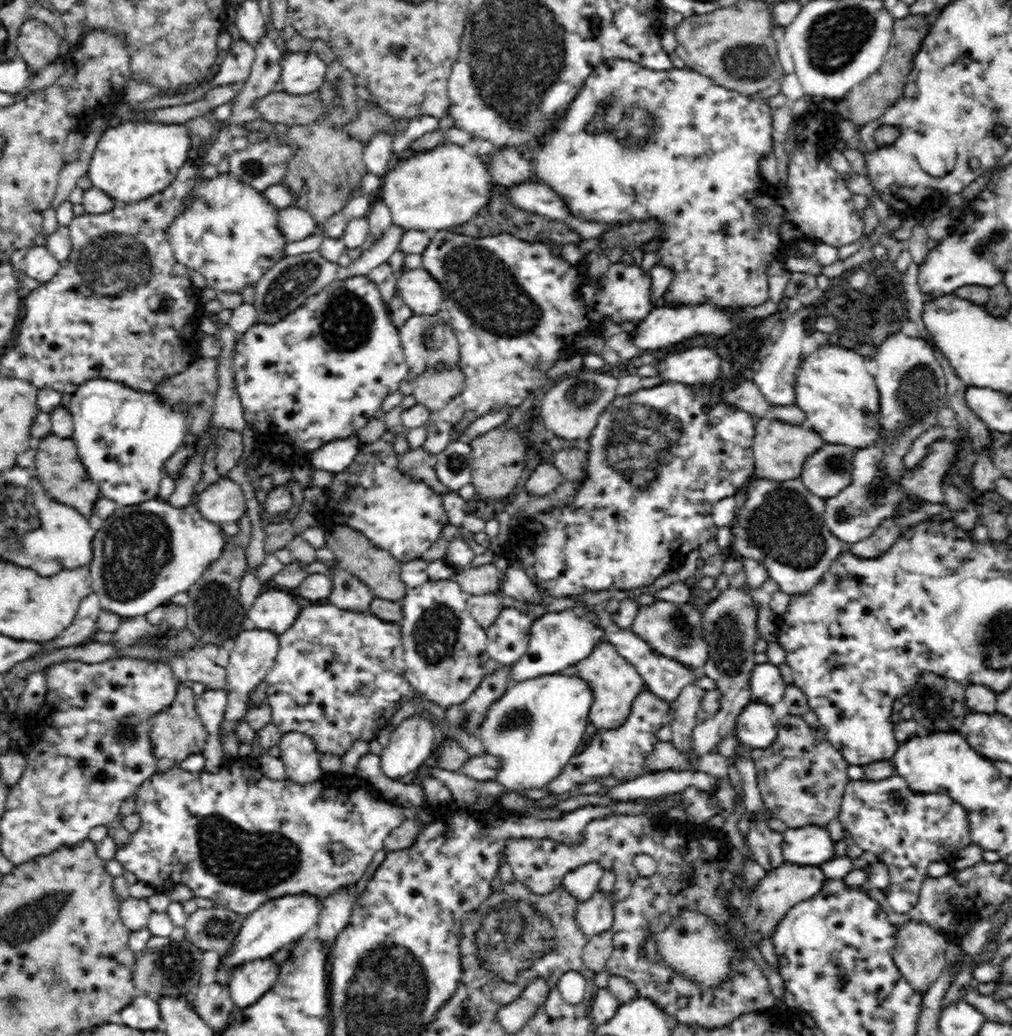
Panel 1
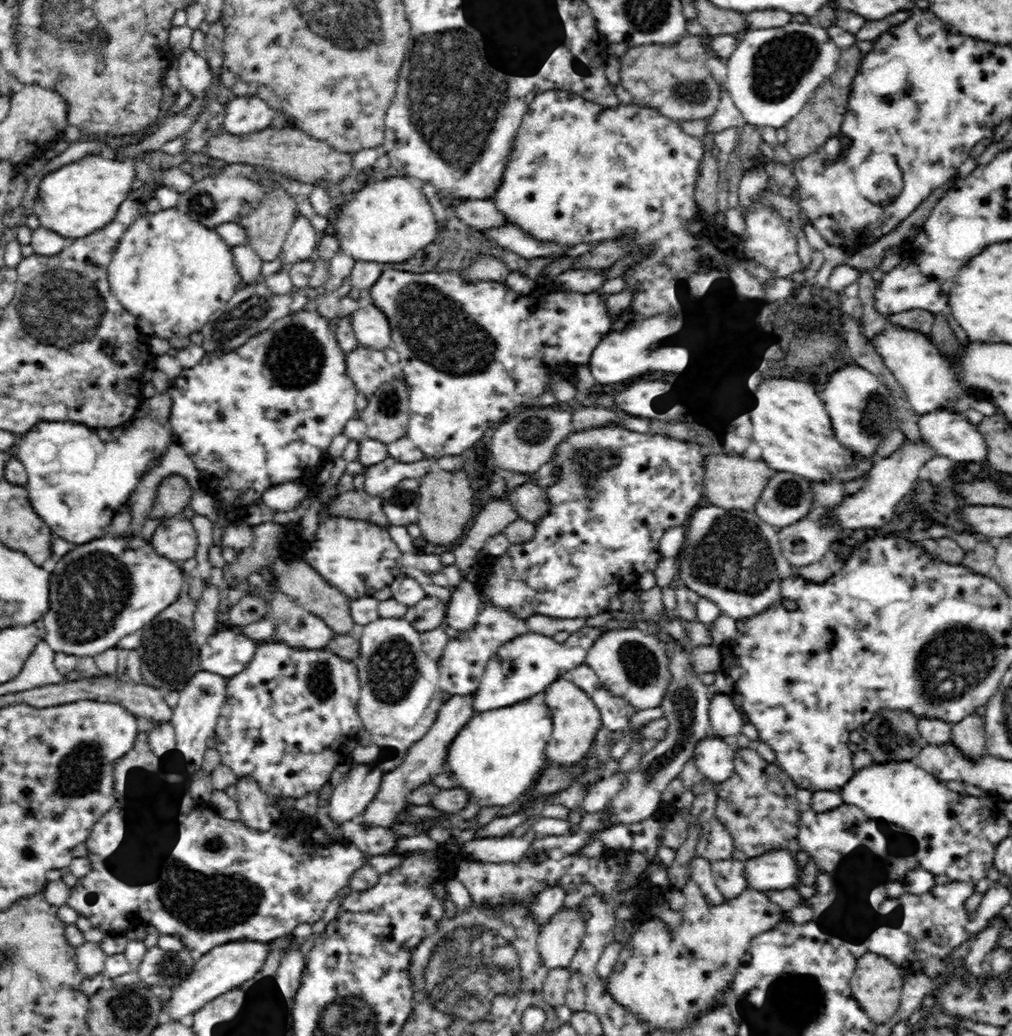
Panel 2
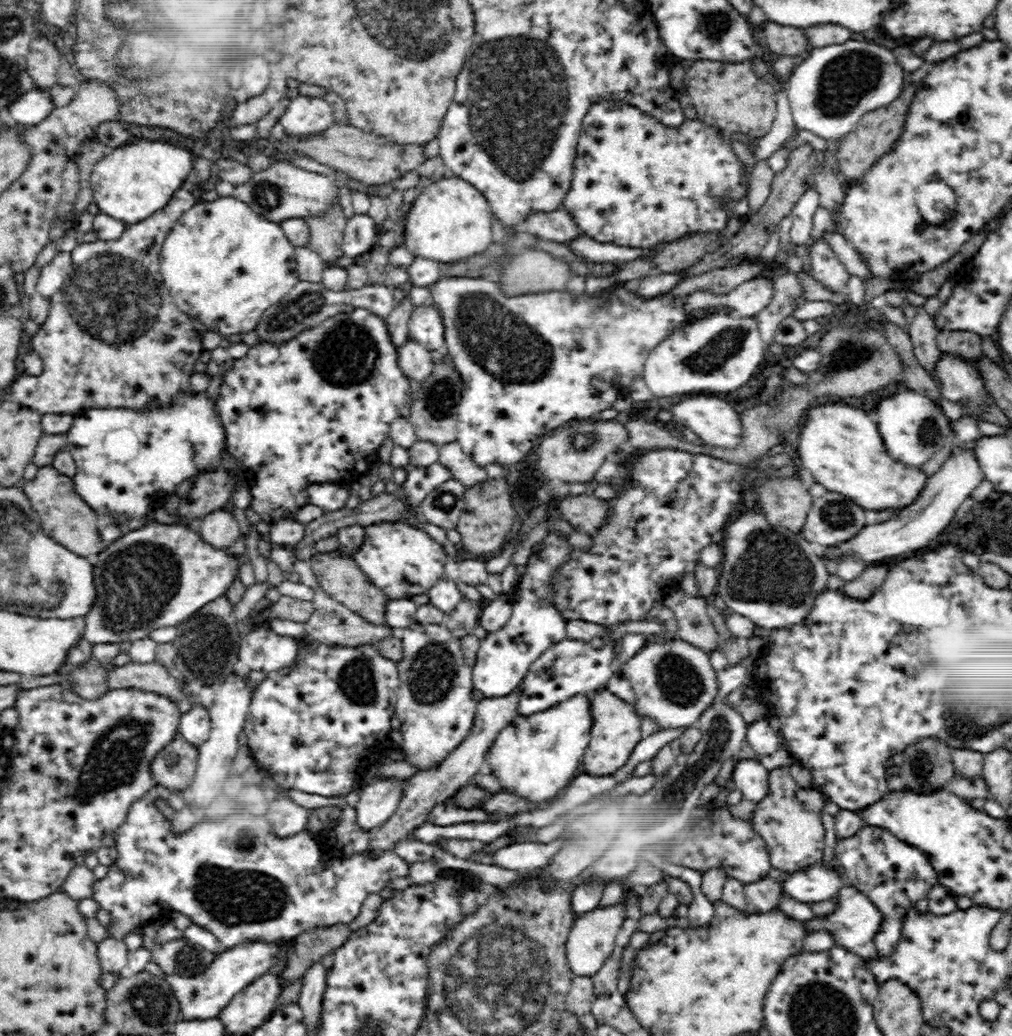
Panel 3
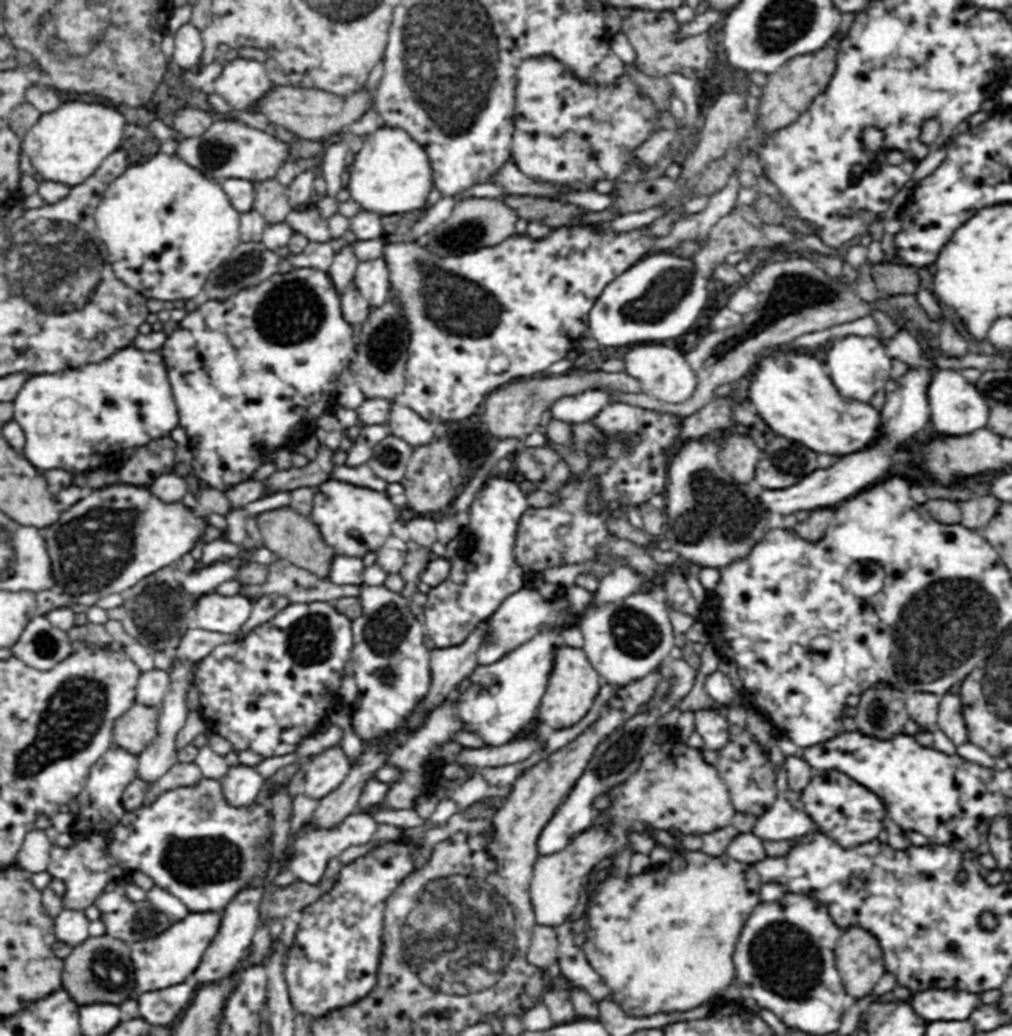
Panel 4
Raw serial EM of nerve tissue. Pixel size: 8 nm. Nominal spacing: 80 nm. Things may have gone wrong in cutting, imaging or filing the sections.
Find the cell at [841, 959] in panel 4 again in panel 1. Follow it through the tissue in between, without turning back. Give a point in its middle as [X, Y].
[920, 951]

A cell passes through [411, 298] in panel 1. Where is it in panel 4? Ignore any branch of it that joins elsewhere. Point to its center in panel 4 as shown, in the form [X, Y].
[372, 279]

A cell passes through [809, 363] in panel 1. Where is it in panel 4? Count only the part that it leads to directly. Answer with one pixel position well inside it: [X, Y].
[794, 395]

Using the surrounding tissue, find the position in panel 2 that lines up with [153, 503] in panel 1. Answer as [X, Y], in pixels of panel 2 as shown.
[103, 544]

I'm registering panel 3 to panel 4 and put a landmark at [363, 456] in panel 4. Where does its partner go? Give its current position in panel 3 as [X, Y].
[417, 500]

